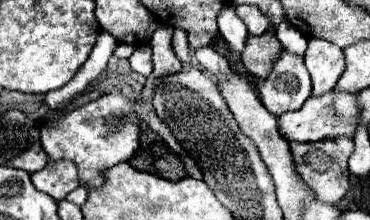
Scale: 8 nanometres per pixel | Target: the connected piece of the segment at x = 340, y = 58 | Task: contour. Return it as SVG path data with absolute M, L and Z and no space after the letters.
M308 39L306 67L312 75L312 95L332 91L344 73L344 53L324 39Z

